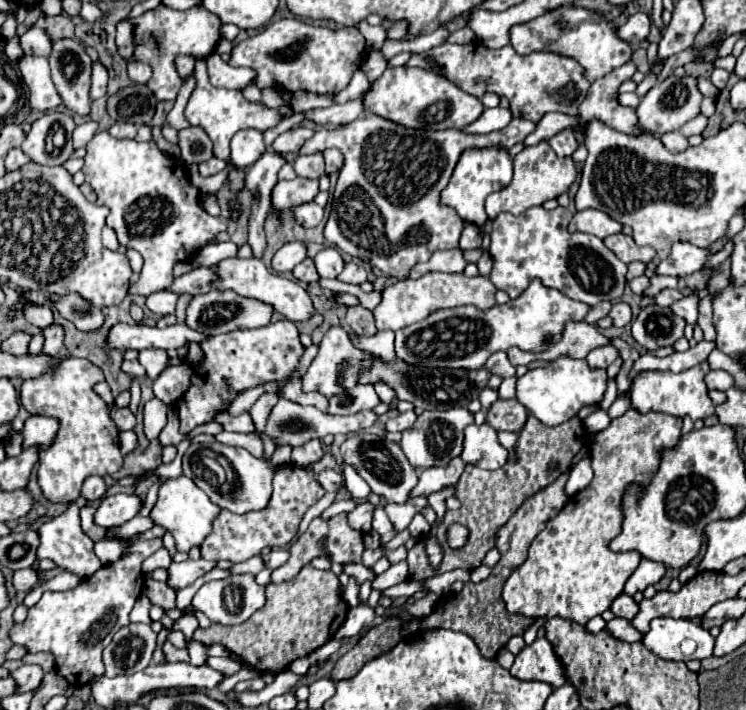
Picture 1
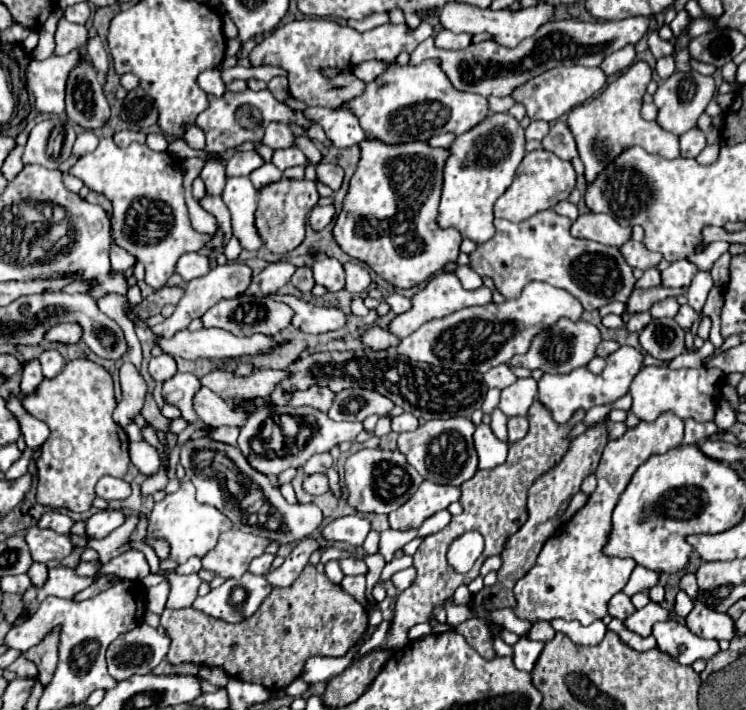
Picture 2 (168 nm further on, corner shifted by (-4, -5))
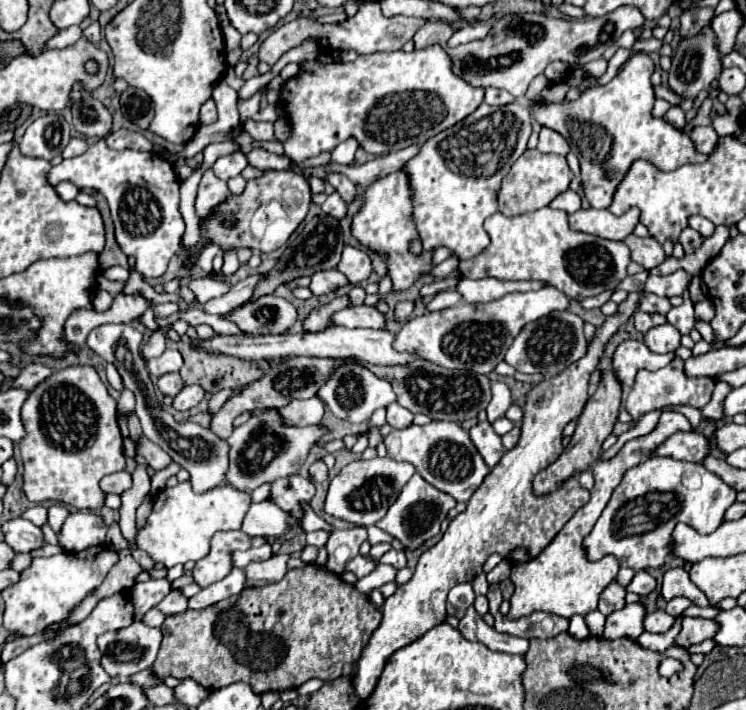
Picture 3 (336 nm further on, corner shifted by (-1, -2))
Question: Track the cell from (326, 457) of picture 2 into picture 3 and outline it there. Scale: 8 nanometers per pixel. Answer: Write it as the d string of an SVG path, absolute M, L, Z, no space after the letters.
M317 460L311 468L309 468L309 476L313 482L323 482L329 478L329 468L323 464L323 460Z

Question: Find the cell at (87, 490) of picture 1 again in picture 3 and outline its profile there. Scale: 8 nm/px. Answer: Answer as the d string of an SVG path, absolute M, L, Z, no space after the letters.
M115 472L115 474L109 474L101 480L101 490L105 494L123 494L125 490L131 488L131 474L129 472Z

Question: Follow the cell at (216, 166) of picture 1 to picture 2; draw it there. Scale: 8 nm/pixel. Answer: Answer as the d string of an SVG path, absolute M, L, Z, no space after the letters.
M208 161L200 173L202 181L206 183L206 193L208 195L220 195L226 183L226 169L218 161Z

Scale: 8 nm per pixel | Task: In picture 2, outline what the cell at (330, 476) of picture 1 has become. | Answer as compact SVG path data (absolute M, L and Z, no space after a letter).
M318 473L318 475L308 475L308 479L304 481L304 489L312 495L322 495L328 491L328 477Z

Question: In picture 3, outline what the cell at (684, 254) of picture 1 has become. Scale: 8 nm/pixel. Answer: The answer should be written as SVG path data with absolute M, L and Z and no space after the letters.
M677 270L669 276L649 276L645 282L645 292L673 298L673 296L681 296L687 284L689 284L689 274L685 270Z

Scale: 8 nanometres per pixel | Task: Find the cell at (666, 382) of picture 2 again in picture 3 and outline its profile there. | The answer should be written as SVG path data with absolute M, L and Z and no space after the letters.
M675 358L669 366L649 372L649 370L639 370L635 376L635 384L627 394L625 400L625 410L631 414L633 420L641 418L643 414L657 410L657 408L665 408L665 406L677 406L677 404L687 404L693 408L703 408L713 394L715 382L713 378L689 378L683 374L683 360Z

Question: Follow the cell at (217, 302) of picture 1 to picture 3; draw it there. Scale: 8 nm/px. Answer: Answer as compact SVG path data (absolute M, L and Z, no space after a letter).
M261 296L253 304L245 304L227 314L243 332L285 334L297 322L297 310L291 302L277 296Z

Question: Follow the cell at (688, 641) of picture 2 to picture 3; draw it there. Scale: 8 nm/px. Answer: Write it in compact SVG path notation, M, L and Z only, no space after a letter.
M655 610L645 616L643 628L647 632L667 632L673 626L673 622L675 622L675 618L671 614L667 614L665 610Z

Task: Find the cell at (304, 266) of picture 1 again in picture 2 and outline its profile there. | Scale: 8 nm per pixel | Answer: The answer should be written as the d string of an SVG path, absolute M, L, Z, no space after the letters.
M298 267L296 273L292 275L292 285L300 291L310 291L314 287L314 277L312 277L312 267Z

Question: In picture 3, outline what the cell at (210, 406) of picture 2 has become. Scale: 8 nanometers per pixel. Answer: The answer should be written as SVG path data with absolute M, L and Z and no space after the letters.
M185 386L175 398L173 398L173 408L175 410L189 410L201 402L205 396L205 390L201 386Z

